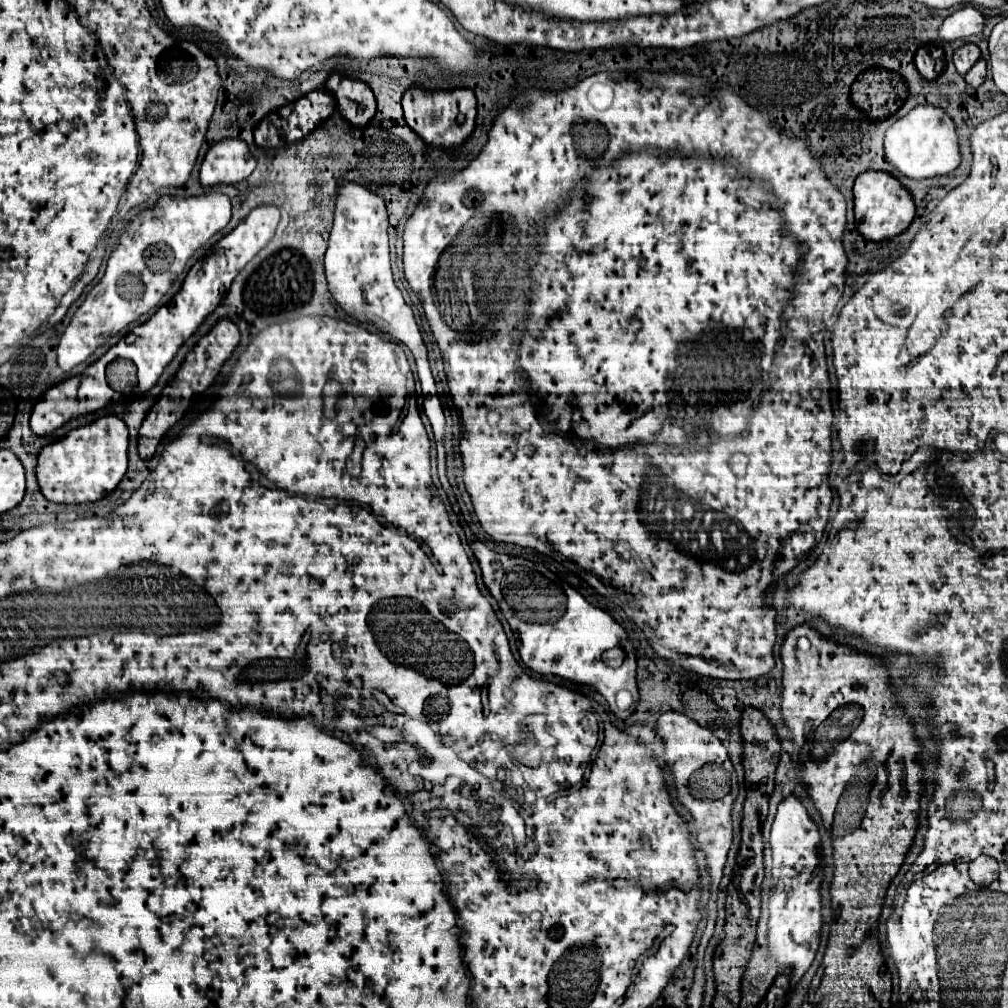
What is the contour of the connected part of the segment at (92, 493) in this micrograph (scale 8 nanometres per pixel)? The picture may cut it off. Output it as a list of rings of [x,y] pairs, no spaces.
[[[113,415],[73,429],[65,439],[49,443],[39,453],[37,481],[41,493],[53,503],[93,503],[107,497],[127,471],[127,447],[127,427]]]

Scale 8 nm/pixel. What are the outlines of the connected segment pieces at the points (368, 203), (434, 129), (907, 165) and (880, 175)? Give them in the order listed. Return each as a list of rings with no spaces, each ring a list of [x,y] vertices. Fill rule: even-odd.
[[[341,181],[337,207],[335,207],[335,223],[333,223],[329,247],[325,253],[325,275],[327,275],[331,295],[351,317],[355,317],[361,323],[373,325],[375,329],[391,335],[393,339],[399,339],[413,353],[415,363],[417,363],[417,375],[419,375],[421,389],[423,389],[423,411],[425,411],[425,415],[431,423],[433,435],[435,435],[438,478],[467,537],[467,523],[463,519],[457,499],[453,495],[451,483],[447,479],[444,408],[439,395],[437,395],[435,379],[427,357],[426,344],[419,327],[417,327],[411,307],[405,303],[403,295],[395,287],[395,281],[391,275],[385,203],[379,195],[373,195],[365,187],[351,183],[351,181]]]
[[[411,89],[403,97],[403,111],[407,125],[431,147],[459,147],[463,145],[475,129],[477,103],[475,95],[469,89],[455,91],[437,91],[425,93],[421,89]]]
[[[919,105],[913,111],[909,111],[905,117],[895,121],[887,133],[885,133],[885,159],[891,163],[899,173],[903,173],[909,179],[923,181],[937,175],[947,175],[953,171],[959,161],[959,145],[957,145],[957,133],[951,117],[941,109],[933,105]]]
[[[865,171],[855,179],[853,185],[853,203],[855,203],[855,227],[867,241],[885,241],[903,233],[911,219],[915,217],[915,205],[905,187],[883,171]]]

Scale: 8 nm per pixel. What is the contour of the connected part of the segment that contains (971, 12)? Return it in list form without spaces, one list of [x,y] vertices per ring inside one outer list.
[[[975,7],[959,9],[953,15],[949,15],[943,21],[943,25],[939,27],[937,43],[943,45],[943,43],[953,43],[953,41],[965,39],[969,35],[977,35],[977,33],[981,33],[983,25],[985,25],[985,19],[979,9],[975,9]]]

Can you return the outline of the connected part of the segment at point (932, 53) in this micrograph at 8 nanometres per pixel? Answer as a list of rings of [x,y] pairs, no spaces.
[[[935,43],[921,45],[915,53],[915,67],[917,71],[927,79],[935,79],[943,69],[945,69],[945,55],[943,49],[937,47]]]

